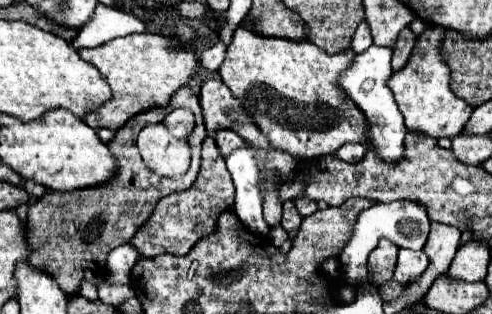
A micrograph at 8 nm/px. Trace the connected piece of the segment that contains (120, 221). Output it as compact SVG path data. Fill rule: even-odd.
M189 86L179 88L175 92L175 96L171 96L167 108L149 108L147 112L139 112L137 116L127 120L125 126L121 126L115 132L113 140L107 142L107 148L111 150L111 154L117 160L117 170L111 180L107 180L99 186L71 190L71 192L49 190L47 194L43 194L39 200L35 200L29 206L29 216L25 222L27 242L31 248L29 262L35 268L51 274L67 296L77 294L85 268L91 268L97 276L103 276L107 252L111 248L117 248L117 246L129 242L129 238L137 232L135 228L139 228L149 218L155 202L171 192L187 190L195 182L197 172L199 172L199 162L201 162L199 150L201 150L201 142L205 140L205 136L207 136L207 132L203 126L199 98L195 94L191 94ZM175 108L189 108L195 114L195 130L189 138L193 162L191 162L189 172L179 180L159 178L155 172L151 172L145 166L145 162L137 150L137 144L135 144L137 134L141 132L143 126L151 124L151 122L161 122Z

